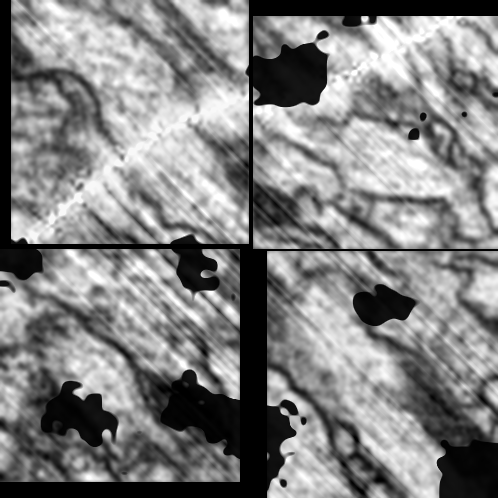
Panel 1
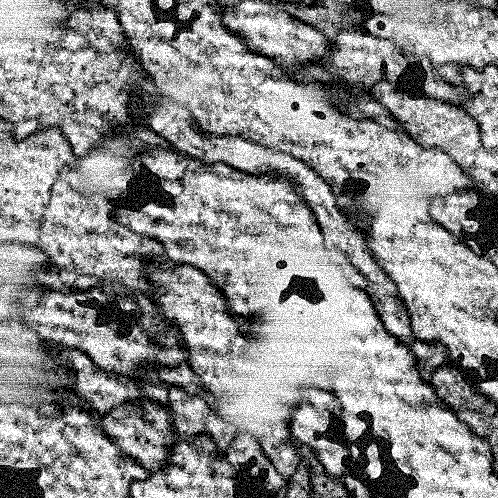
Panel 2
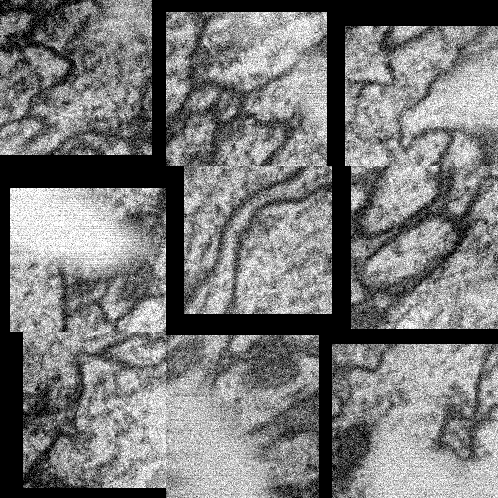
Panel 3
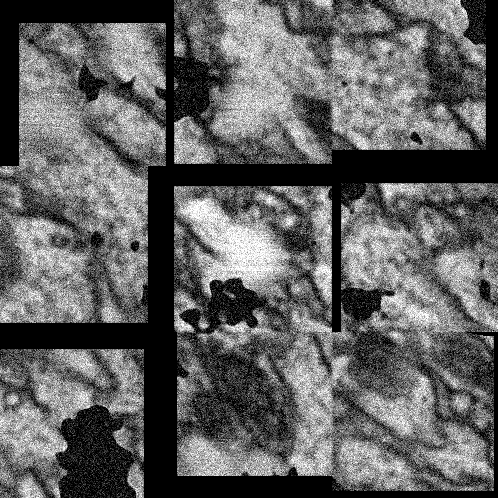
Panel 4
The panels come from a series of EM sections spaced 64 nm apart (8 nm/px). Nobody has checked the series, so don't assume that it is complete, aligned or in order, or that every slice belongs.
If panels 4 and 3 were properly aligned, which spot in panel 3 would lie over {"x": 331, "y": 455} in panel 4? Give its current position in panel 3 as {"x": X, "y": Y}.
{"x": 15, "y": 326}

